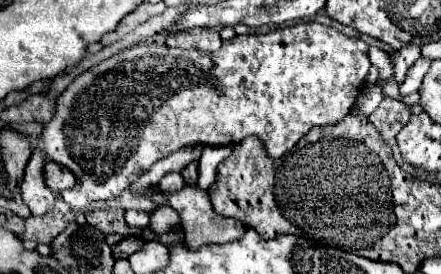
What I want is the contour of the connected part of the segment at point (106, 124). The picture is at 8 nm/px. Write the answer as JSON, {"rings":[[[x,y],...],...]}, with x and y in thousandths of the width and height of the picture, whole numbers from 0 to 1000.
{"rings":[[[671,80],[662,95],[635,95],[626,109],[612,109],[603,124],[558,124],[558,131],[531,131],[526,146],[512,146],[508,168],[494,190],[467,197],[467,190],[449,190],[449,182],[413,182],[413,175],[381,175],[367,153],[317,153],[299,175],[286,175],[259,204],[249,204],[245,219],[227,226],[222,241],[195,255],[190,270],[181,270],[127,365],[127,416],[122,431],[100,453],[95,467],[95,547],[113,584],[136,591],[141,606],[154,606],[154,620],[163,635],[172,635],[172,672],[159,693],[145,693],[141,715],[145,730],[168,752],[168,759],[190,759],[204,737],[218,730],[249,730],[272,715],[277,693],[286,693],[308,650],[317,650],[349,591],[358,591],[363,577],[417,540],[417,533],[522,533],[522,526],[540,526],[549,518],[549,504],[562,496],[580,496],[594,511],[603,562],[612,562],[612,577],[635,577],[639,562],[649,562],[703,467],[712,460],[739,460],[739,453],[757,453],[771,445],[785,416],[798,409],[798,387],[807,372],[807,358],[821,336],[821,307],[830,307],[830,277],[839,255],[839,219],[834,219],[834,161],[812,146],[812,139],[789,139],[780,131],[771,109],[762,109],[757,95],[739,95],[739,88],[721,88],[721,80]]]}

